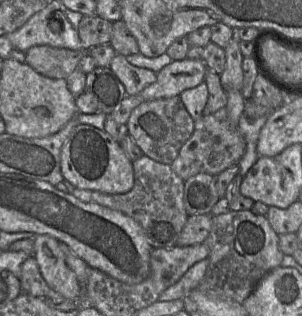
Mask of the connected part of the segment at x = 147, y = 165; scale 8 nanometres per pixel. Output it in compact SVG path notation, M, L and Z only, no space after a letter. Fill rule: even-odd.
M145 154L132 163L134 186L127 193L106 194L75 188L71 194L82 202L97 203L133 218L145 231L153 249L177 246L178 238L189 216L183 201L184 181L172 170L170 165L157 162Z

